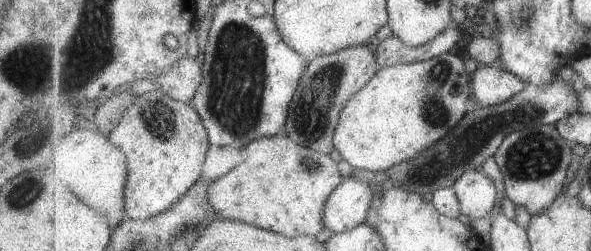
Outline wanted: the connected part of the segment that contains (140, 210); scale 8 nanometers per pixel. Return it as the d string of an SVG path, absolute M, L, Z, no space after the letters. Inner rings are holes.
M154 90L137 97L136 101L131 105L131 108L123 115L121 123L113 131L109 132L109 137L114 145L119 145L127 157L129 157L129 181L127 181L127 217L141 221L147 221L151 217L158 216L159 213L167 213L171 211L186 195L189 189L195 185L195 181L203 177L204 169L206 167L206 156L211 147L210 134L207 132L206 126L203 124L203 119L199 116L197 110L191 104L181 103L175 101L168 94L163 93L161 90Z

